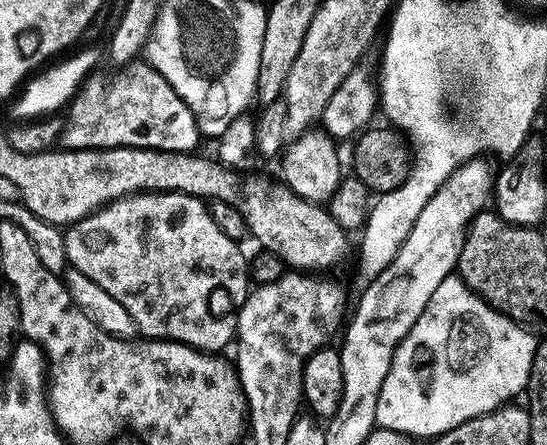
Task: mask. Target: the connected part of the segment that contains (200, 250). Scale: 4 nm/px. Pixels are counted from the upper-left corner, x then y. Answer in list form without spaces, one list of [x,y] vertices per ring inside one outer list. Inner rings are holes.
[[[137,192],[135,194],[125,194],[122,198],[115,198],[112,202],[100,207],[99,210],[91,213],[86,218],[81,218],[79,222],[73,222],[63,231],[65,244],[65,256],[67,265],[73,270],[82,272],[82,276],[90,276],[98,288],[103,288],[105,292],[110,292],[126,312],[130,312],[130,320],[134,320],[137,331],[145,339],[163,340],[165,342],[181,342],[187,346],[193,346],[196,350],[205,352],[224,352],[224,349],[233,345],[236,337],[236,327],[231,317],[224,318],[228,313],[241,306],[250,293],[249,259],[239,250],[238,242],[226,236],[222,228],[214,220],[209,203],[202,198],[195,198],[189,194],[177,194],[175,192]]]

